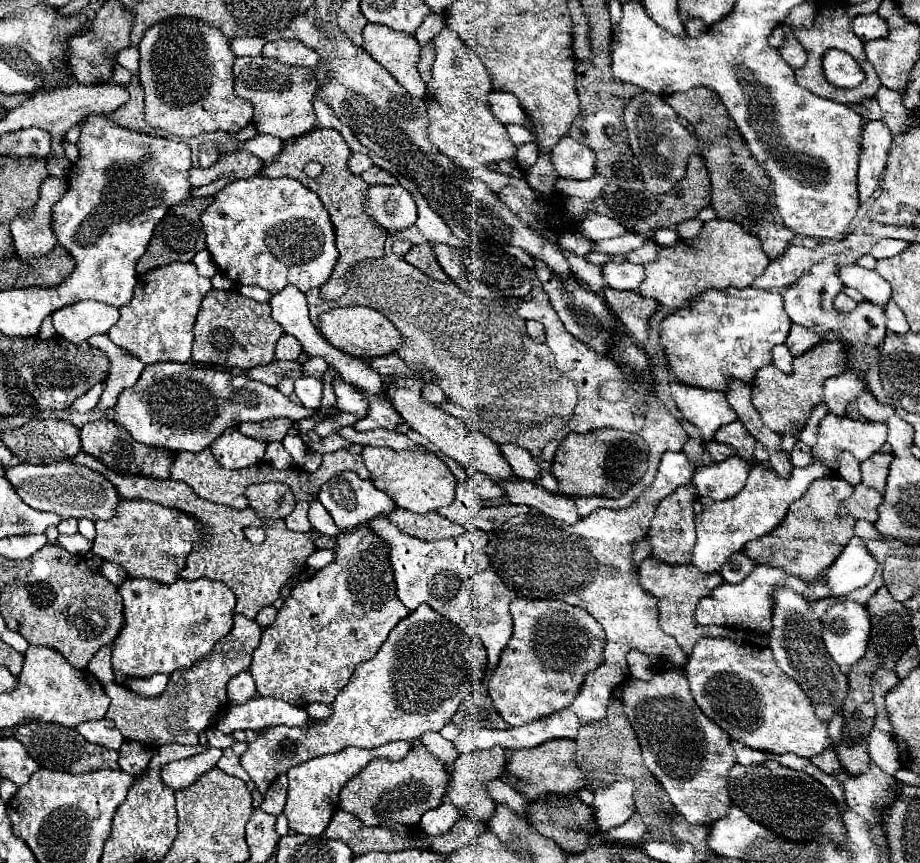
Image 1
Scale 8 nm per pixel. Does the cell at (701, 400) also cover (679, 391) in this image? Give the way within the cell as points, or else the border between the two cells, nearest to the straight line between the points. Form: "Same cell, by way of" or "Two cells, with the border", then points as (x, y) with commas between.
Same cell, by way of (688, 399)

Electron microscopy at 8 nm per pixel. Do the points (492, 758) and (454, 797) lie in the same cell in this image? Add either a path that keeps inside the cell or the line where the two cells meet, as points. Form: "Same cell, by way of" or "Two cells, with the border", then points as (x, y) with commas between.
Same cell, by way of (470, 768)

